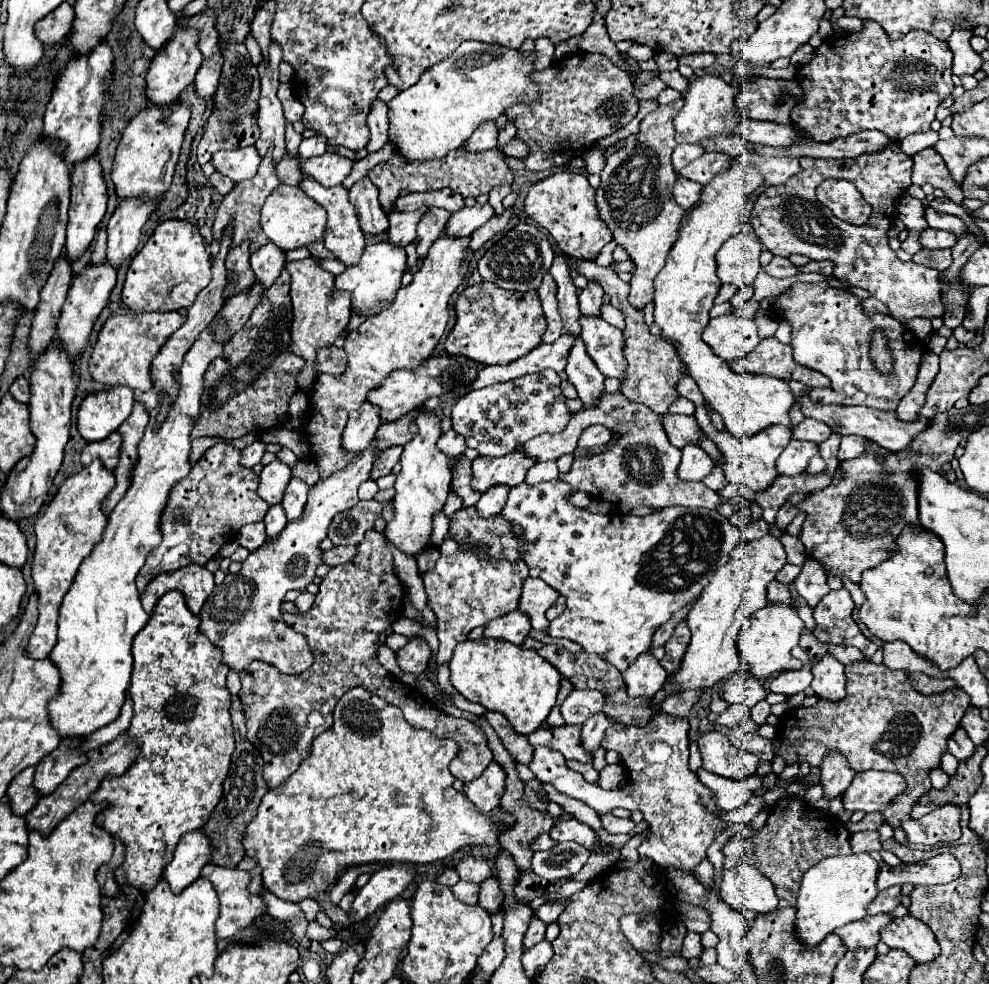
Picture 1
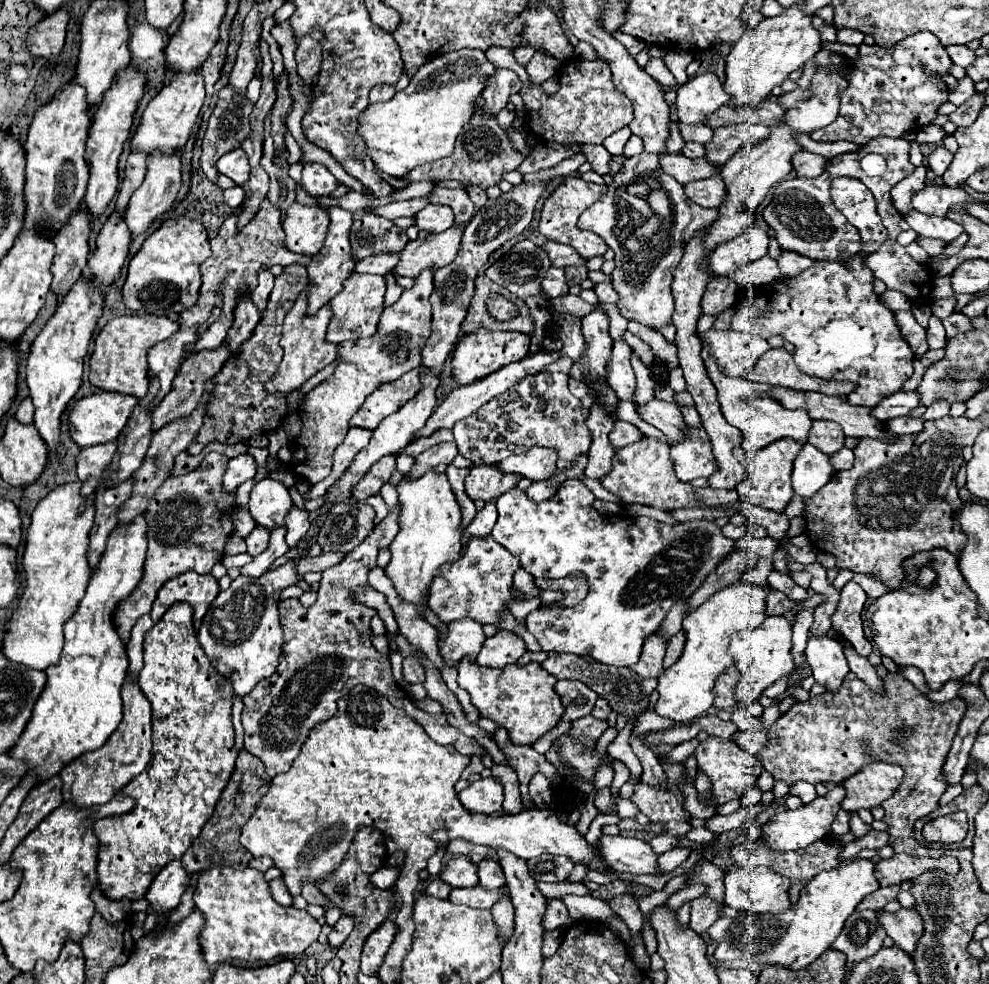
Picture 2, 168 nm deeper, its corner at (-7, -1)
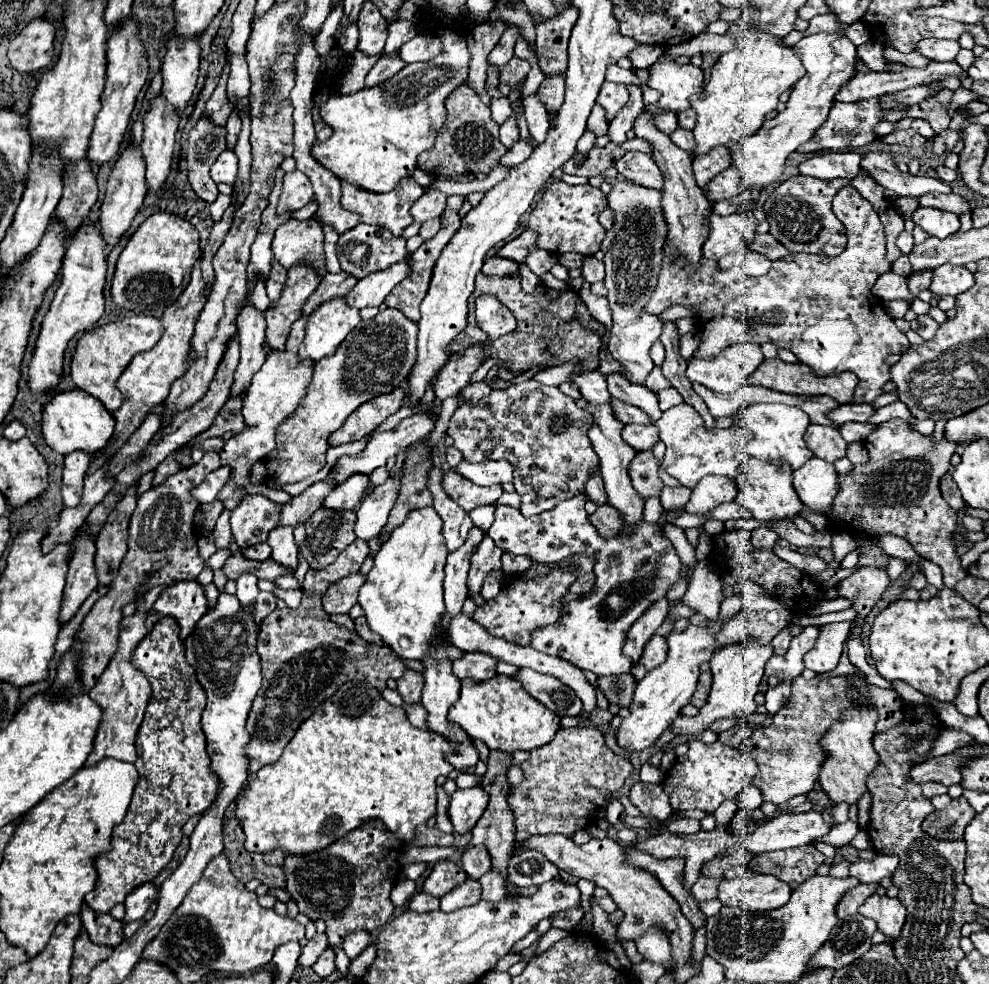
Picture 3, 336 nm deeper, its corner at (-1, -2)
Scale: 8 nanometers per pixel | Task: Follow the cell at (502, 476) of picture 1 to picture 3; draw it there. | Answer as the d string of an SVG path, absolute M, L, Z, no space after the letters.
M448 470L444 474L444 490L452 500L456 500L466 512L480 504L496 504L496 500L502 496L502 486L492 484L492 486L476 486L470 480L464 480L454 470Z

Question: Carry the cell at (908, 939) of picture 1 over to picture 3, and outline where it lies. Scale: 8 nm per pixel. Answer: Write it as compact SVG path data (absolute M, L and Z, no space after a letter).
M874 894L868 898L858 912L866 918L872 918L878 924L878 930L892 942L896 936L900 936L900 930L904 926L906 918L906 908L900 904L898 898L888 898L888 896L878 896Z

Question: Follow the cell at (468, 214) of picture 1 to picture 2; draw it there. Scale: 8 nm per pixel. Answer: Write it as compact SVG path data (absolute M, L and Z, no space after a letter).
M450 227L438 235L428 235L418 241L410 241L406 251L400 253L400 261L392 269L394 277L418 277L424 269L440 269L454 261L458 253L458 239L462 239L462 227Z

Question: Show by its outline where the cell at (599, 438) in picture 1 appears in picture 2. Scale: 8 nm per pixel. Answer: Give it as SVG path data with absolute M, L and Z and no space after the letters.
M616 421L614 423L614 431L610 433L610 443L614 443L616 449L620 447L626 447L626 445L632 445L636 441L640 441L644 435L638 427L634 427L632 423L626 423L626 421Z

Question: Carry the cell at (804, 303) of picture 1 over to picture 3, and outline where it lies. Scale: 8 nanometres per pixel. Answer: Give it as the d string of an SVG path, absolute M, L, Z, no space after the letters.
M844 186L840 192L836 192L832 212L846 226L848 236L848 246L840 256L828 258L820 254L788 254L786 258L774 262L770 272L760 278L748 278L738 266L732 266L730 270L718 270L716 262L706 258L702 260L702 266L694 270L686 266L684 260L674 260L666 244L658 286L646 306L646 312L662 314L670 304L692 306L696 310L698 326L702 326L704 332L704 340L694 356L716 356L720 350L736 342L774 342L778 348L790 350L800 362L810 366L816 376L854 372L860 382L854 390L852 402L874 402L884 392L884 384L890 382L890 364L886 358L892 354L904 354L910 348L910 342L886 314L882 300L872 294L876 278L890 270L890 264L884 260L884 226L878 214L874 212L872 204L852 186Z

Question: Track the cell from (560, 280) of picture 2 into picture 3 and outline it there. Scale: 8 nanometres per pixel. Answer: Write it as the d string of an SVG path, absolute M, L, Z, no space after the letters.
M538 248L538 250L532 250L532 252L528 254L528 258L526 258L526 266L528 266L538 278L542 278L546 272L550 272L554 264L558 264L558 256L552 254L552 252L548 252L548 250L540 250L540 248Z

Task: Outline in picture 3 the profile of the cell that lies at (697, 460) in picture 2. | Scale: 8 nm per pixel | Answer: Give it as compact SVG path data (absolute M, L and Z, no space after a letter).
M678 404L666 412L662 412L660 420L656 420L656 428L660 430L660 440L666 444L666 454L662 460L662 466L670 476L682 482L682 486L694 488L700 478L708 474L718 474L718 476L732 476L736 478L740 472L740 466L746 464L748 454L746 454L746 444L752 438L750 430L744 428L716 428L716 430L706 430L702 424L702 418L694 408L688 404Z

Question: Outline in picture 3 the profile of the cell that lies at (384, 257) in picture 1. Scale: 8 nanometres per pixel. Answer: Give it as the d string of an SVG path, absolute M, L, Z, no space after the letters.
M336 296L320 304L308 320L306 338L300 344L300 358L320 360L330 356L360 320L360 310L348 306L346 296Z

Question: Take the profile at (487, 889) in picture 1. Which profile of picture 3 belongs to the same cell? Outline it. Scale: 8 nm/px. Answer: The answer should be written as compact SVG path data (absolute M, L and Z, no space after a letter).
M486 848L466 850L464 856L462 856L462 868L466 870L468 878L474 878L474 880L480 880L480 876L490 872L492 862L490 862L490 856L488 856Z

